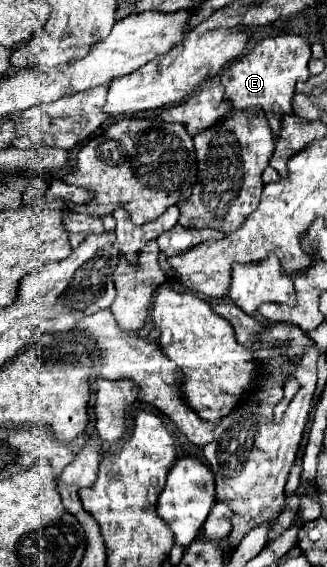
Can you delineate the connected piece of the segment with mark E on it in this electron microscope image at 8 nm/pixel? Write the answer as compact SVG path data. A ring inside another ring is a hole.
M288 32L288 34L278 34L278 36L274 36L274 38L262 38L262 40L256 42L256 46L254 46L248 54L244 54L244 56L238 58L238 60L232 60L232 62L224 68L224 72L222 72L222 86L226 88L226 100L230 100L230 102L232 102L236 108L240 108L240 110L262 108L262 110L266 112L266 118L268 118L268 122L270 122L270 126L272 126L272 132L274 132L274 136L276 136L276 132L280 130L280 116L282 116L284 112L292 112L292 96L294 96L294 92L296 92L296 82L298 82L298 80L308 80L308 76L310 76L310 72L308 72L308 60L310 60L310 42L308 42L308 36L306 36L306 34Z

